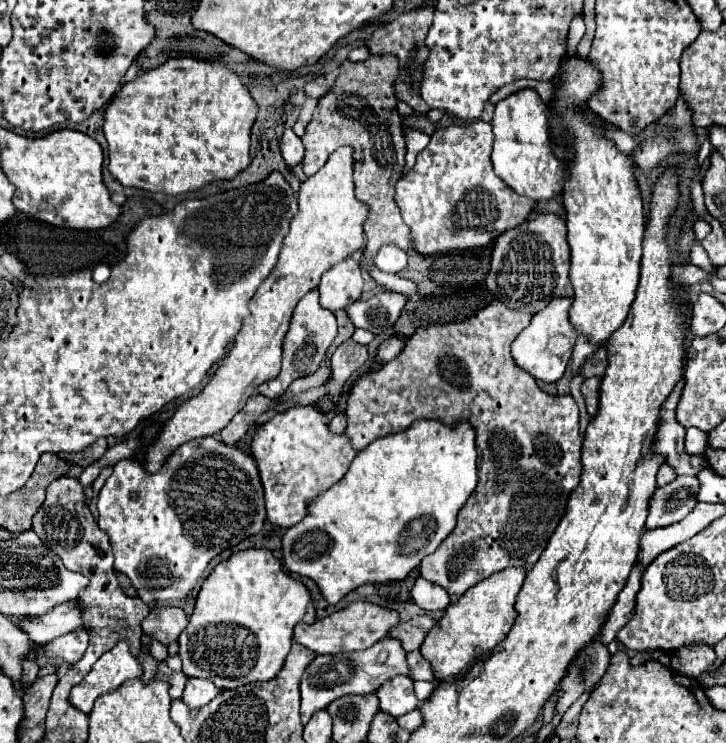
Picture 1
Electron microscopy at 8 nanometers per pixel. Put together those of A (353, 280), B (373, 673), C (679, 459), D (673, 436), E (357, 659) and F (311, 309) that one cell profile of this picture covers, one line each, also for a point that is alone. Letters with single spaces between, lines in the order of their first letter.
A
B E
C D
F

